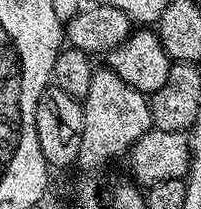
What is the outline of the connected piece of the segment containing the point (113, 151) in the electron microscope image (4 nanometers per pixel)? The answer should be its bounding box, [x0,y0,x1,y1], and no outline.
[76,68,153,170]

